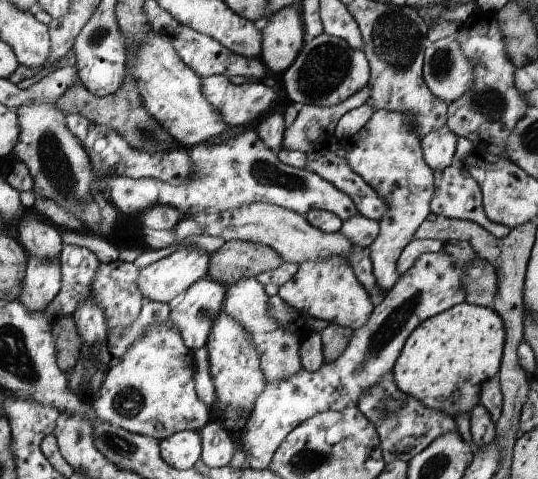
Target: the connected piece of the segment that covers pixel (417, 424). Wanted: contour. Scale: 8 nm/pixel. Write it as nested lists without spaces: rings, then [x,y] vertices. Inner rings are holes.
[[[392,372],[383,375],[383,379],[377,385],[373,385],[365,391],[367,393],[361,393],[361,397],[359,397],[357,408],[377,429],[386,463],[391,463],[391,461],[405,461],[408,463],[441,435],[458,432],[454,419],[451,419],[449,415],[445,415],[441,411],[435,411],[435,409],[429,409],[429,407],[421,405],[419,399],[413,399],[413,397],[405,395],[403,391],[399,391],[395,381],[393,381]],[[391,400],[397,401],[401,405],[397,411],[387,411],[387,401]]]

